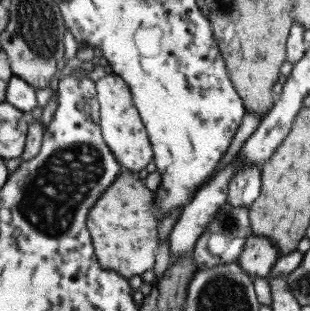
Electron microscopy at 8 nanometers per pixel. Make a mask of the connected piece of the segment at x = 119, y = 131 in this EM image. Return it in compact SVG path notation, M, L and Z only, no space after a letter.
M114 72L96 81L94 105L103 140L116 157L118 164L121 164L123 170L131 171L133 174L144 170L152 162L154 155L144 123L134 106L132 94L126 82Z

